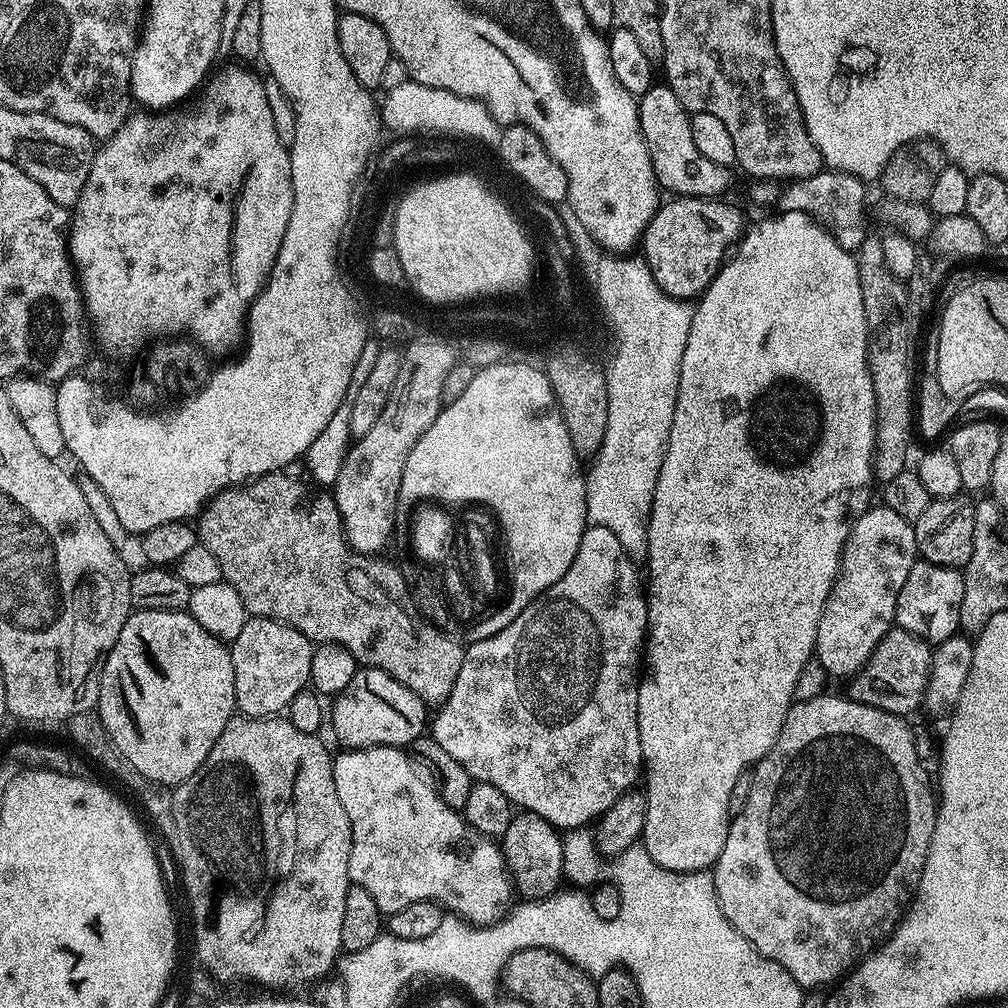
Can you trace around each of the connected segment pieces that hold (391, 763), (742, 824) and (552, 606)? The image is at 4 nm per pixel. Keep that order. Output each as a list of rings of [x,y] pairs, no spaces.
[[[403,747],[353,748],[341,753],[332,762],[333,778],[339,801],[345,807],[352,827],[351,883],[366,890],[382,914],[397,912],[414,902],[432,900],[444,905],[449,913],[470,922],[495,923],[509,907],[508,899],[514,896],[514,885],[504,863],[501,845],[493,837],[483,836],[471,828],[463,815],[450,807],[439,791],[413,767],[409,753]]]
[[[825,694],[809,700],[796,700],[786,714],[786,722],[782,722],[782,730],[774,746],[754,766],[750,798],[746,798],[742,814],[731,817],[726,846],[722,846],[722,854],[718,854],[710,872],[722,914],[726,914],[730,926],[734,926],[738,934],[748,939],[763,956],[770,958],[772,963],[787,972],[791,979],[797,980],[805,990],[824,986],[820,984],[832,986],[847,976],[869,952],[879,948],[892,935],[900,917],[915,897],[922,870],[926,866],[930,838],[934,834],[938,796],[933,781],[932,784],[928,781],[928,772],[916,749],[916,736],[908,723],[903,716],[896,716],[893,712],[869,704],[860,704],[844,694]]]
[[[591,525],[584,529],[582,542],[578,542],[578,554],[574,554],[574,562],[570,562],[570,570],[554,582],[538,598],[534,598],[498,634],[490,638],[482,638],[478,642],[464,648],[462,670],[458,670],[458,678],[454,682],[454,690],[450,690],[448,701],[439,705],[436,721],[431,721],[430,735],[432,739],[454,758],[472,775],[473,781],[490,786],[498,786],[502,794],[517,809],[533,812],[546,822],[550,822],[557,830],[571,830],[587,825],[603,816],[616,799],[633,787],[636,775],[642,772],[642,742],[638,738],[638,690],[642,679],[642,653],[646,648],[648,635],[648,601],[642,587],[642,576],[637,565],[622,550],[618,538],[606,530],[606,526]]]

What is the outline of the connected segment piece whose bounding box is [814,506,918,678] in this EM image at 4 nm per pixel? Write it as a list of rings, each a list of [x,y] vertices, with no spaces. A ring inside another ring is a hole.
[[[872,506],[854,522],[840,555],[840,572],[826,598],[826,606],[822,610],[822,618],[816,631],[814,656],[822,662],[829,677],[849,677],[868,661],[870,654],[876,649],[876,643],[893,627],[898,594],[902,586],[906,586],[906,574],[910,574],[917,559],[916,530],[913,521],[902,518],[902,514],[894,514],[894,510],[883,506]]]

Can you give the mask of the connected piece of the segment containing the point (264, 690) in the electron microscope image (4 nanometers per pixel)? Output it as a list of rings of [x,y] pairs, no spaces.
[[[265,616],[249,618],[242,626],[242,634],[230,644],[237,709],[245,716],[283,713],[290,698],[309,687],[313,647],[313,641],[307,640],[297,628],[281,624],[279,620],[268,620]]]

